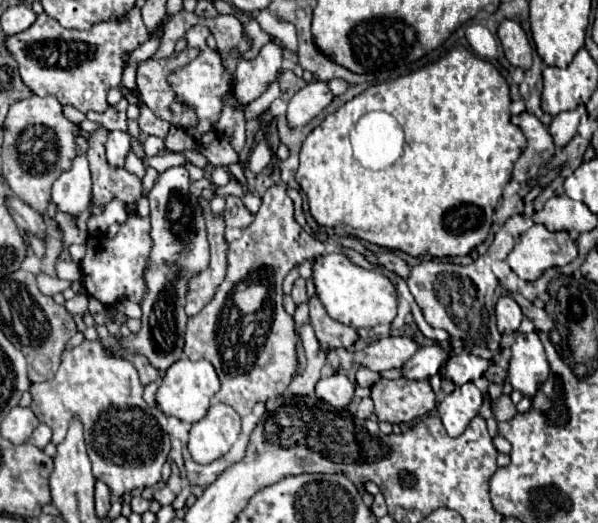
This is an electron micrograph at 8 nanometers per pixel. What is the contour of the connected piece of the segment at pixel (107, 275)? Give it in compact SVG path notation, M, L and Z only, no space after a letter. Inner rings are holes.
M129 214L129 220L121 226L113 240L105 236L89 238L87 240L87 254L81 260L83 270L83 286L87 288L89 296L95 296L105 306L113 306L119 298L129 298L133 302L141 302L145 294L145 280L143 270L151 250L151 236L149 236L149 218L139 218L137 214Z

